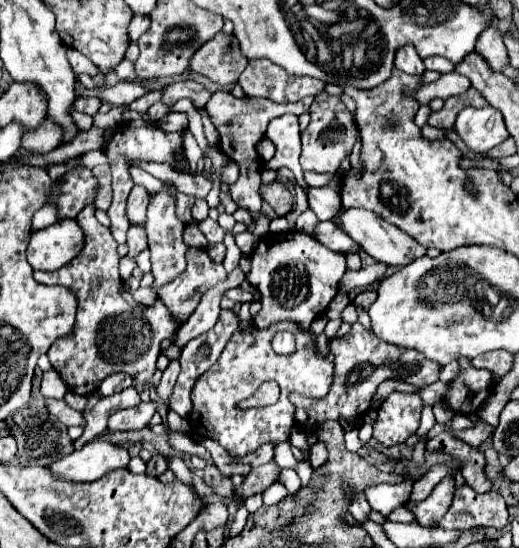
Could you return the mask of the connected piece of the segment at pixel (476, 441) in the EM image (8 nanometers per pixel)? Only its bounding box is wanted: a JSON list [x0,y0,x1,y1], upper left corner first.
[456,420,492,448]

